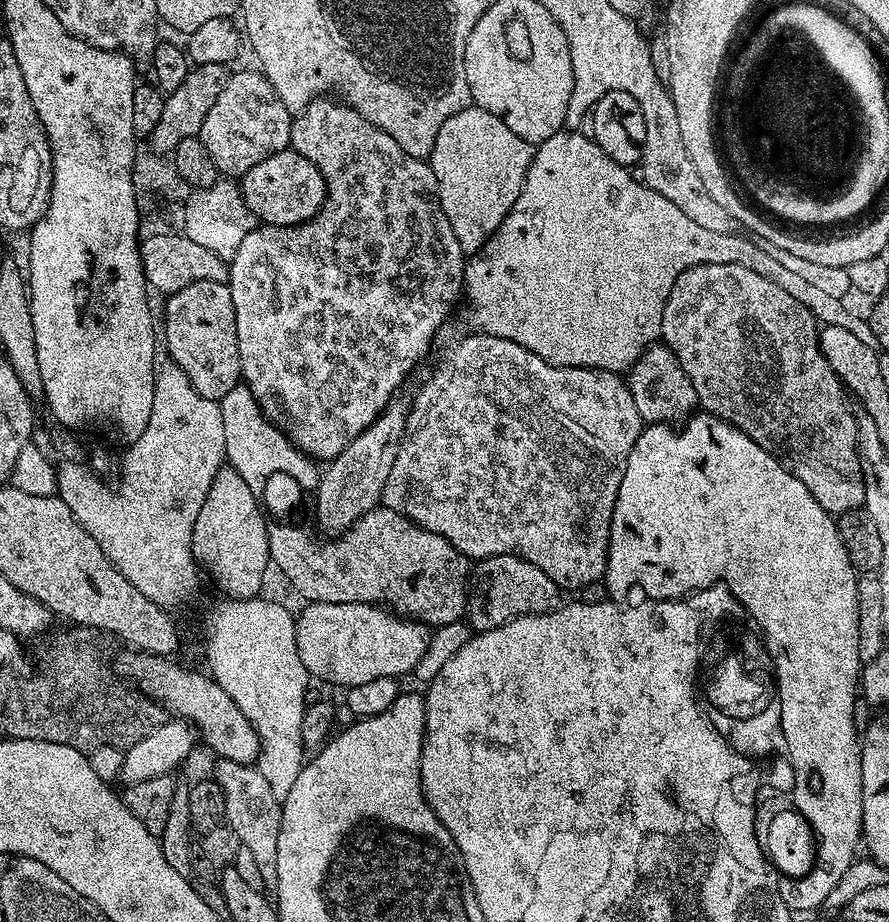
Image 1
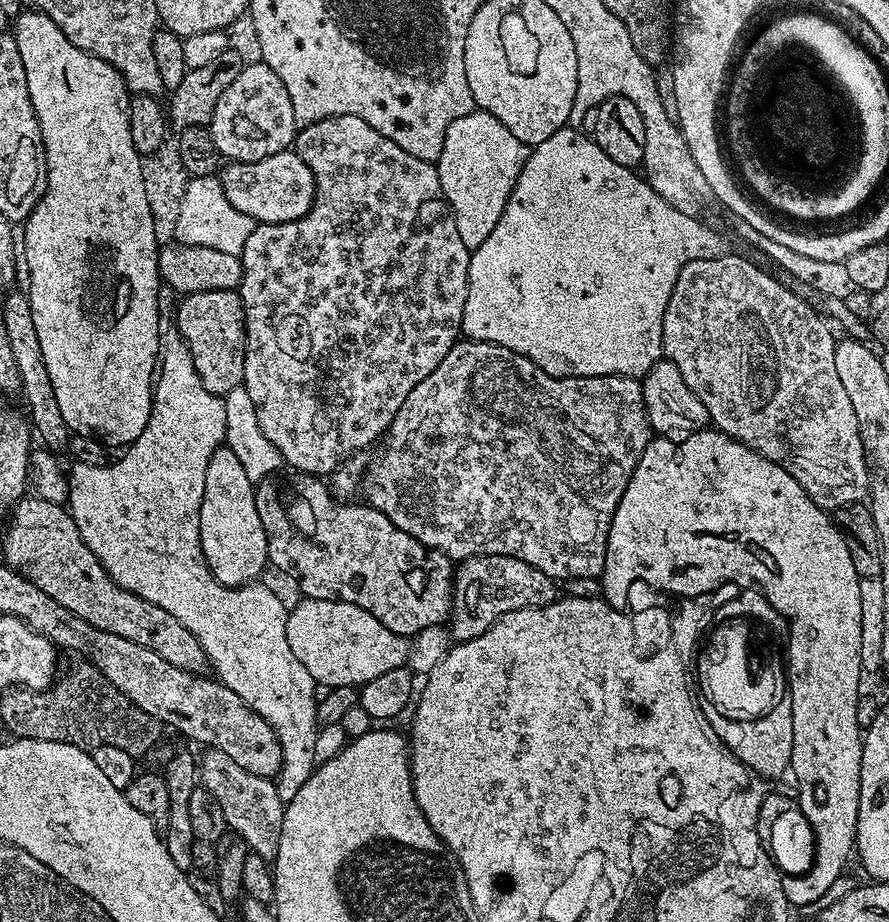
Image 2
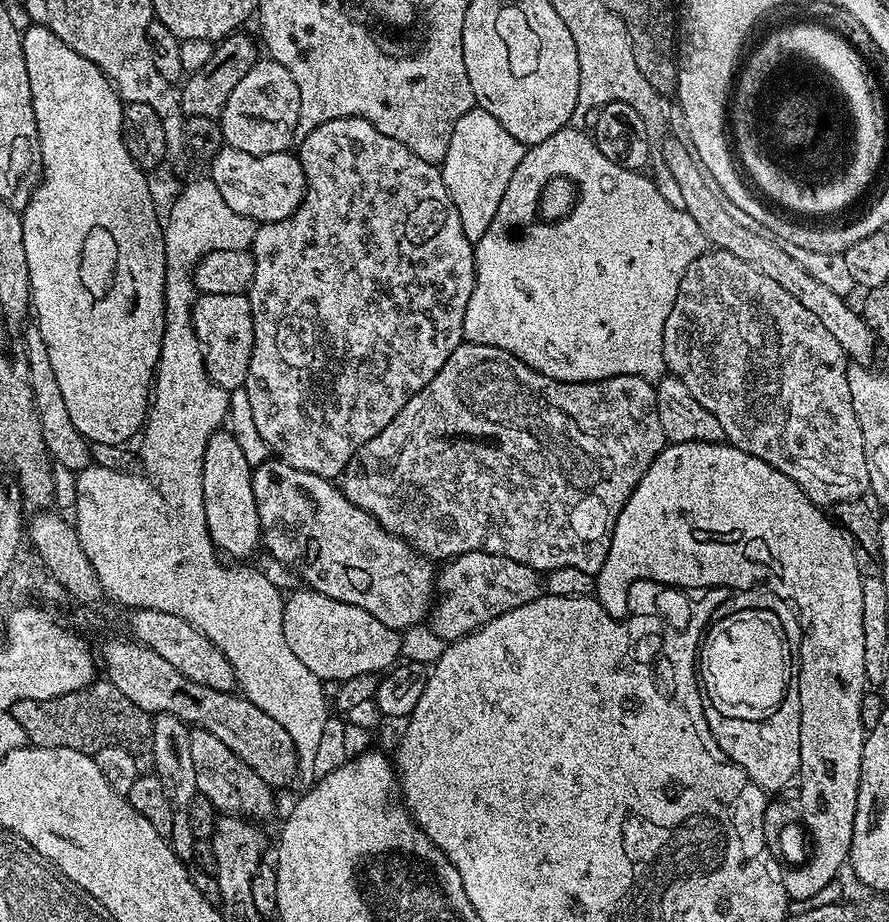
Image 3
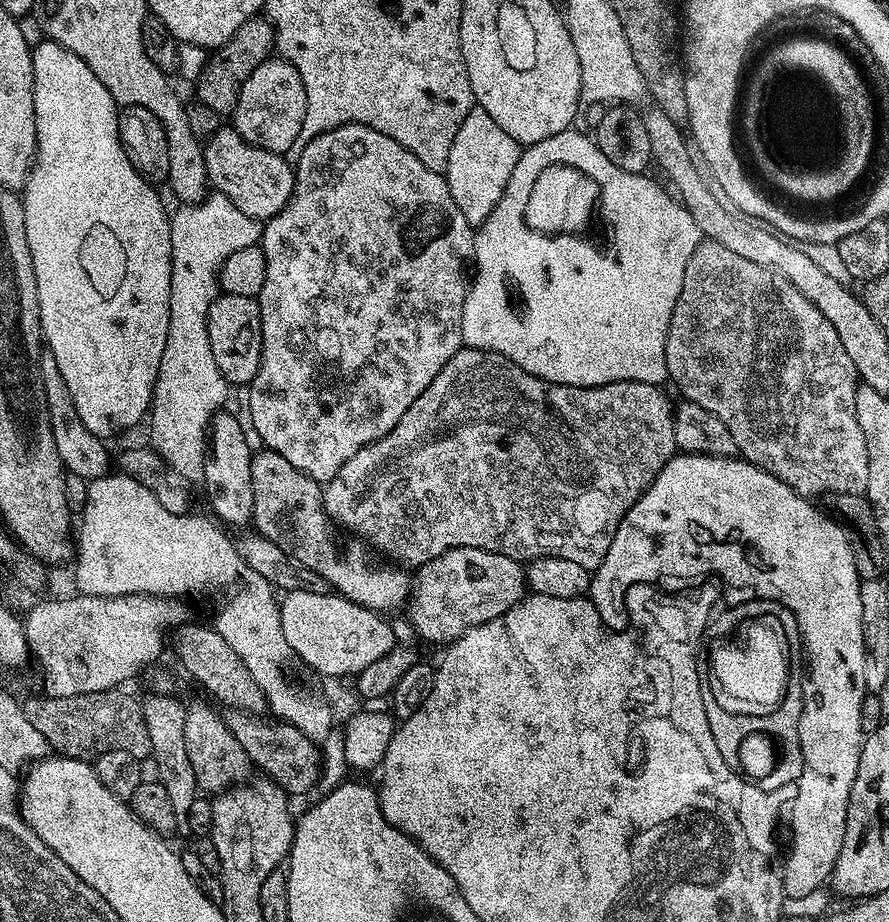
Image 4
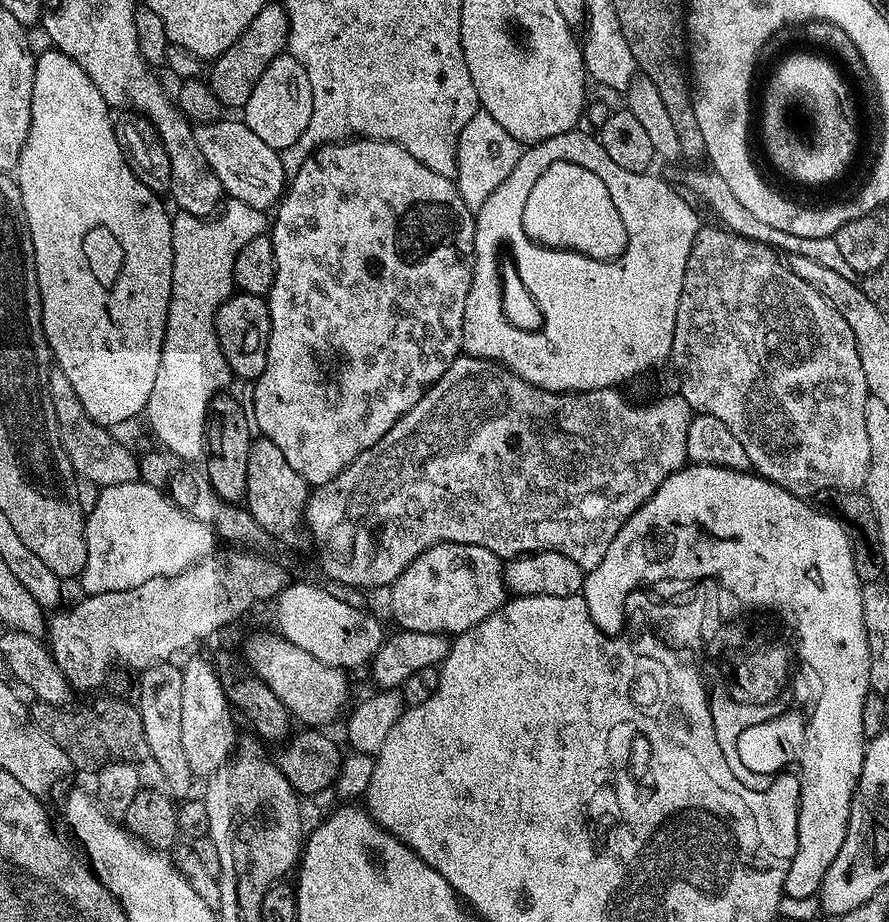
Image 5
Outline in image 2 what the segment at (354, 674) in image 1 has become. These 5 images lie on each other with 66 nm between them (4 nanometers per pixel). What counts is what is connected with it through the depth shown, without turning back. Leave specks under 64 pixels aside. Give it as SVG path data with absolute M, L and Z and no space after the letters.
M309 600L299 601L301 604L292 604L286 622L286 637L290 647L302 666L310 670L310 678L316 680L317 685L325 689L350 686L356 688L359 685L370 682L370 678L378 678L378 674L386 674L386 670L405 667L408 659L409 641L405 637L394 634L374 614L366 614L358 606L350 606L346 602L337 600Z

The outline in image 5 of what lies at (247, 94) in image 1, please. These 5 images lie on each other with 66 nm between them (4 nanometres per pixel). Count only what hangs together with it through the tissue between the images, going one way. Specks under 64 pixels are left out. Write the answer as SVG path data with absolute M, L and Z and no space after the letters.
M281 54L272 59L262 78L258 78L254 90L250 90L250 98L242 109L242 119L254 134L258 134L258 138L262 138L262 142L266 142L266 146L283 150L302 138L302 130L306 130L310 123L311 109L312 87L302 62L291 54Z

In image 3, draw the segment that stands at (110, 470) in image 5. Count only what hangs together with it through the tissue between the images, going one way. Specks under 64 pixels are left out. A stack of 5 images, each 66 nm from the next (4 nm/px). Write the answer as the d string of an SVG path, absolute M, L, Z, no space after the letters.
M35 326L25 327L24 345L26 346L26 362L30 366L30 382L34 390L34 400L38 410L38 418L42 422L42 438L46 442L46 450L53 461L74 473L93 463L89 441L82 434L78 434L74 422L70 422L70 414L66 411L66 401L62 399L62 390L54 375L50 362L50 354L46 350L46 341L42 338L42 330Z

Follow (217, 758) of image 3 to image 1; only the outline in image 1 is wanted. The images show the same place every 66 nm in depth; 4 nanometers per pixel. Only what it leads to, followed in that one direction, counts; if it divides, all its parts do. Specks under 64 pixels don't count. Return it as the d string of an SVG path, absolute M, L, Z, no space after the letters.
M217 759L214 778L226 798L226 818L239 847L250 850L262 874L264 888L275 889L278 882L278 834L282 822L282 801L274 796L270 785L256 766Z

